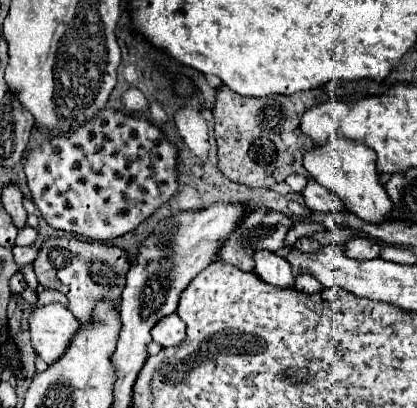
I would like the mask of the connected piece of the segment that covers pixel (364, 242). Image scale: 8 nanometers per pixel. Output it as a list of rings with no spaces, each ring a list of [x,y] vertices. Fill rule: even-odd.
[[[352,239],[346,243],[346,255],[352,259],[378,259],[382,245],[370,239]]]

